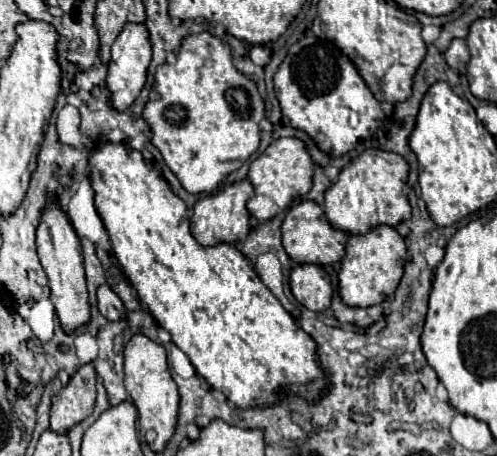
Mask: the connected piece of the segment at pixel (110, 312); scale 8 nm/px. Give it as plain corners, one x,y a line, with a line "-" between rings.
101,285
97,289
97,307
107,321
117,321
125,313
121,299
117,297
117,293
109,285

